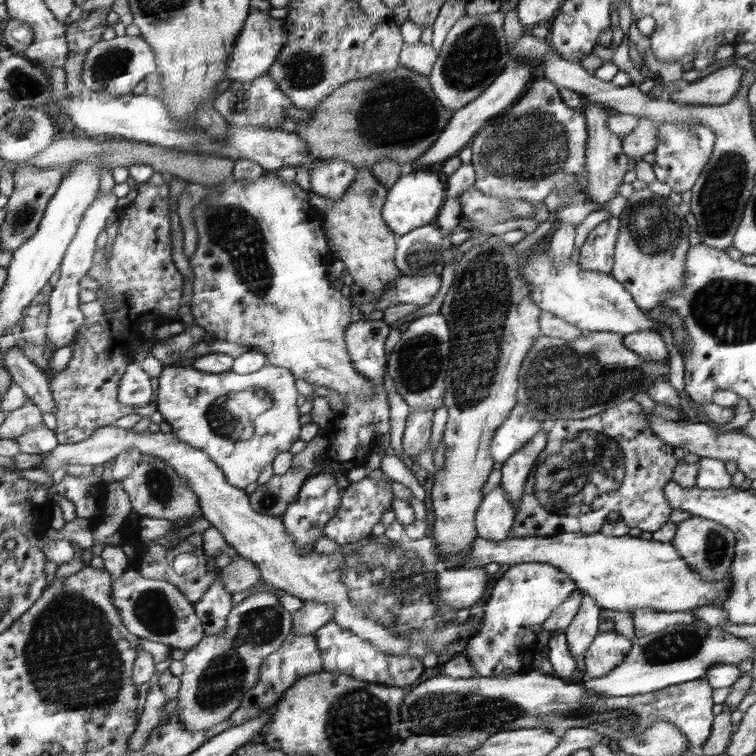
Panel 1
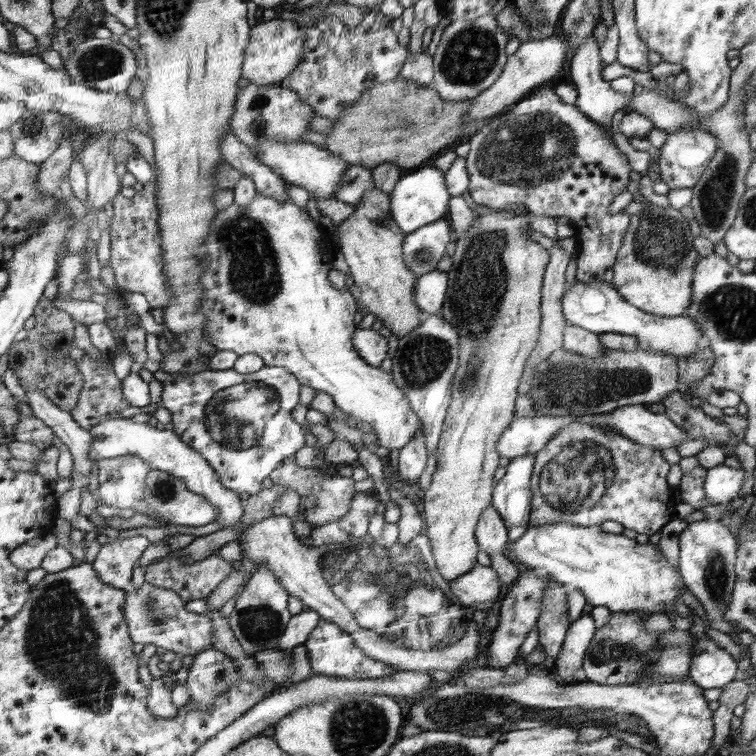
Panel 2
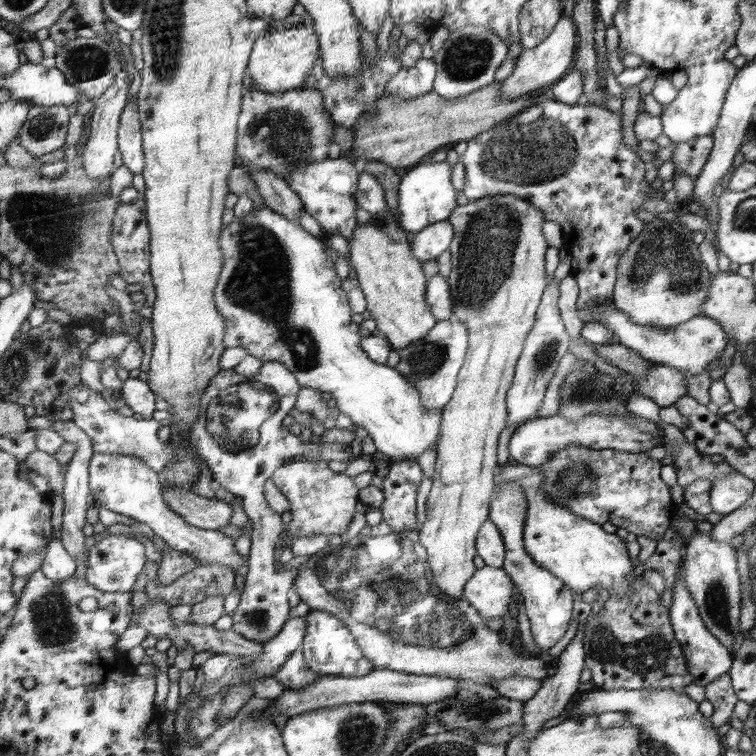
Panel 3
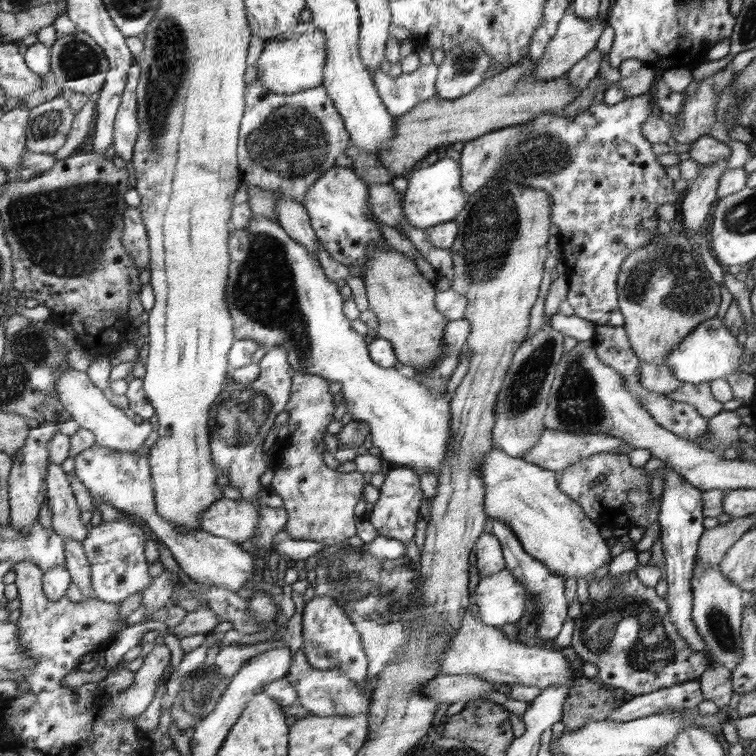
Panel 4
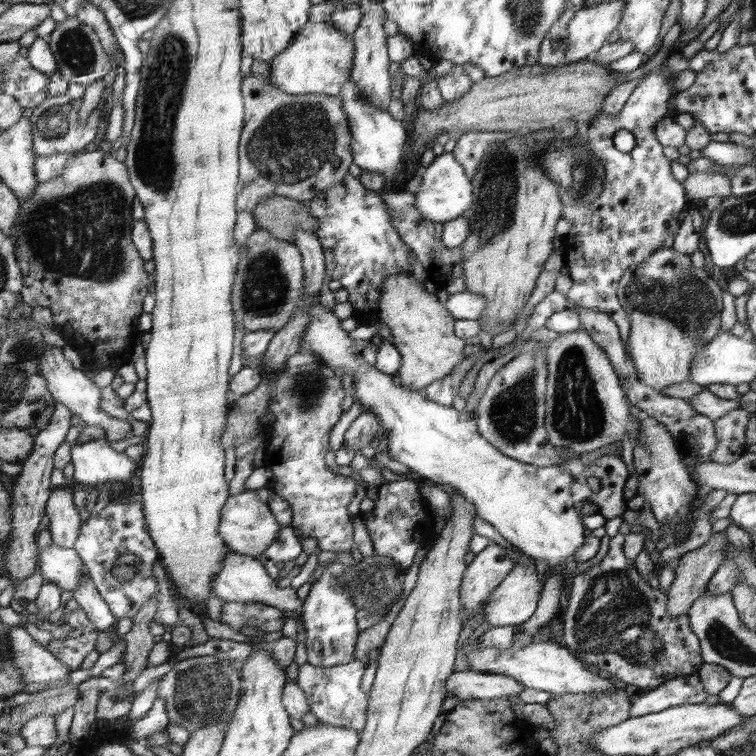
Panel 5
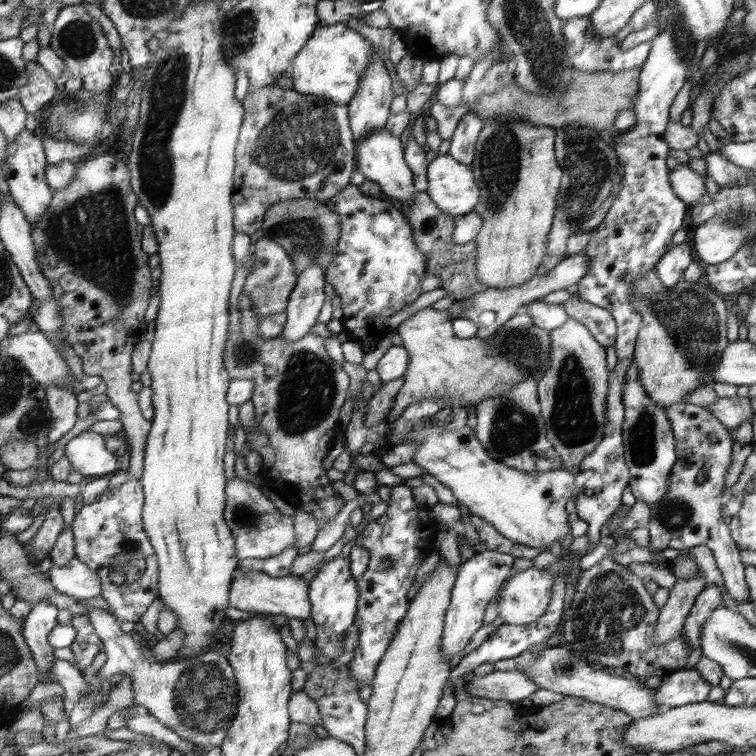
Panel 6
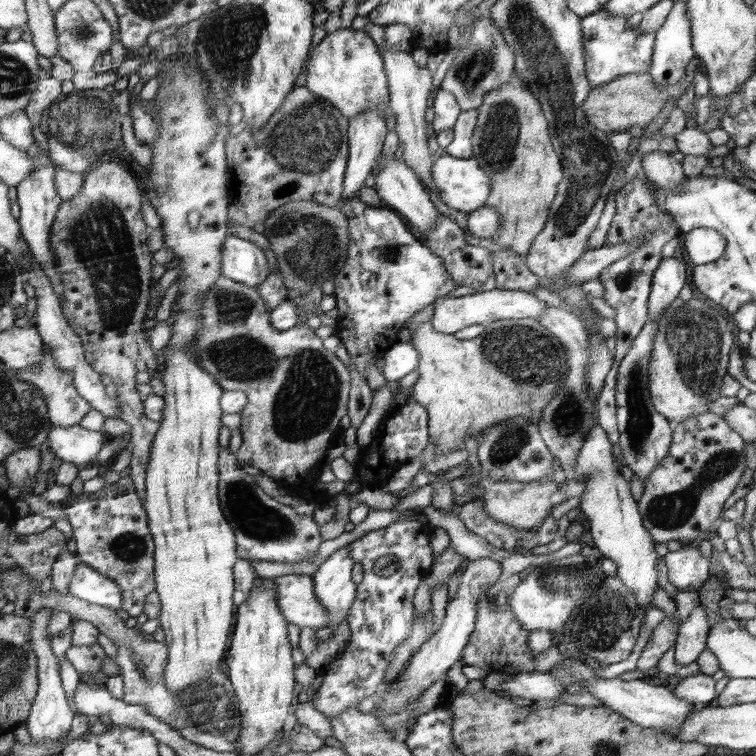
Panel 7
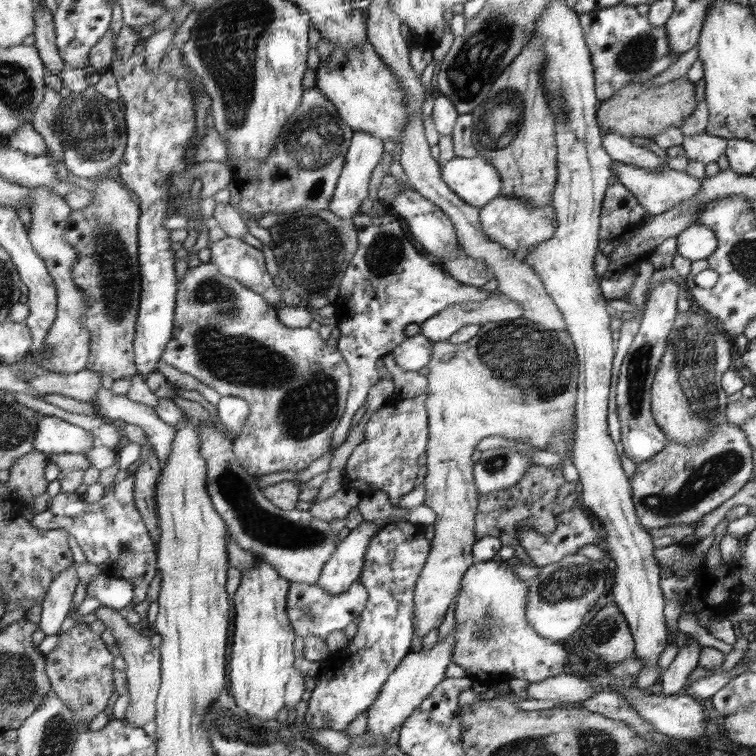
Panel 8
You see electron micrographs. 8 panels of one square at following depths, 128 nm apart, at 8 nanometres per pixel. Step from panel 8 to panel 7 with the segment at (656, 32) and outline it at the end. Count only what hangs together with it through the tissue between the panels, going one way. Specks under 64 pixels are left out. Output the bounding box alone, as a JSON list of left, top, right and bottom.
[582,10,655,86]

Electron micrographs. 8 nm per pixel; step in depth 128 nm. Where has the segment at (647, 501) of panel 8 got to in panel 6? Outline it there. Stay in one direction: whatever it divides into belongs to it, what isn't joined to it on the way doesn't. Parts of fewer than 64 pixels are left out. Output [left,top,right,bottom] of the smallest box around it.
[650,401,750,602]

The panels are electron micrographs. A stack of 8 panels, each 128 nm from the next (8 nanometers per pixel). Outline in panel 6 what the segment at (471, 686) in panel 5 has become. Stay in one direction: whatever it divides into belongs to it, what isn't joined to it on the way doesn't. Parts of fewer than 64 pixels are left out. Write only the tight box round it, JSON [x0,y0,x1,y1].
[465,669,538,703]

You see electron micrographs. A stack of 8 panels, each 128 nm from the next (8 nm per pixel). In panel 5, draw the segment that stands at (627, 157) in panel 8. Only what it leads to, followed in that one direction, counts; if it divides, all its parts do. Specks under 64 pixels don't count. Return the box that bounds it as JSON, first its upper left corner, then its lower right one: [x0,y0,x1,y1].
[684,172,732,203]

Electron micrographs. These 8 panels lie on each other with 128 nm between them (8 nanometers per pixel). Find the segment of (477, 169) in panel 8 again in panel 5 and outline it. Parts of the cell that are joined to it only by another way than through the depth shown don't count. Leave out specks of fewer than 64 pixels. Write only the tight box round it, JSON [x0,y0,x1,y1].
[415,153,475,223]

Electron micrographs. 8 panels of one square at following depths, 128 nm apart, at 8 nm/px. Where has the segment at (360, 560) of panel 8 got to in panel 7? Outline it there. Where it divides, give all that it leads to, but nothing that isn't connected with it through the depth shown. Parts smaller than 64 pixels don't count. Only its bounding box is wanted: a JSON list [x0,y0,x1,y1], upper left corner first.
[311,547,356,630]

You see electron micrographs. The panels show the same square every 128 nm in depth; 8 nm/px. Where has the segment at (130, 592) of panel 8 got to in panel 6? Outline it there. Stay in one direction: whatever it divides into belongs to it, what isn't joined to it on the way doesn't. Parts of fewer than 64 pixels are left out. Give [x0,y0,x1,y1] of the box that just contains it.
[47,558,103,600]

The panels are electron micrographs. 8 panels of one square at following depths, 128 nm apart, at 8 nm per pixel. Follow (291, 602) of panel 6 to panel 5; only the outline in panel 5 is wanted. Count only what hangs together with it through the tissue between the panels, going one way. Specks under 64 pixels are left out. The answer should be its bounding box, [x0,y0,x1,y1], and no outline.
[211,549,304,612]

